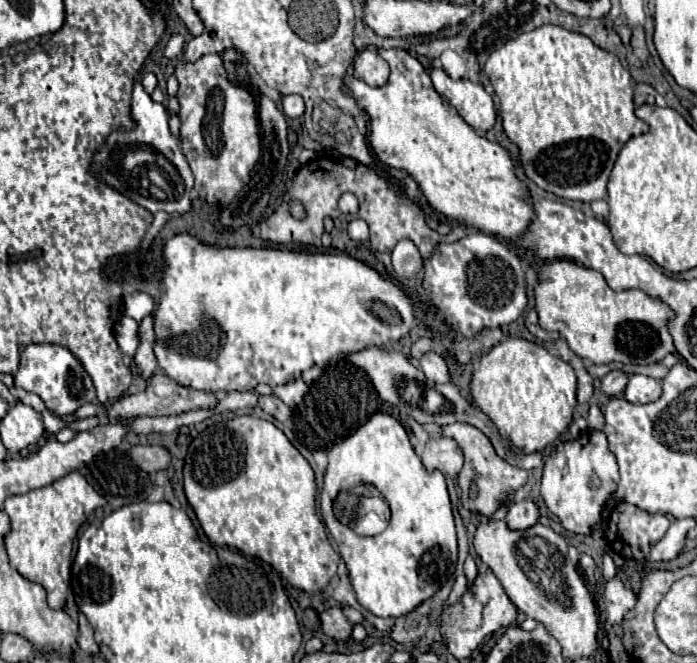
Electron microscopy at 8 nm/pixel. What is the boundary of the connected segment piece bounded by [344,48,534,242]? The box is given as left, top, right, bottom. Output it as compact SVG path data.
M390 48L390 50L378 50L378 54L390 64L390 78L384 86L372 88L366 82L360 82L358 78L354 78L353 64L348 68L346 78L344 78L346 86L352 88L352 94L358 102L358 106L368 116L368 128L370 128L368 140L370 140L370 146L372 146L376 158L390 168L406 170L418 182L420 190L426 194L430 206L436 212L440 212L448 218L460 220L470 228L484 230L486 234L502 236L506 240L518 242L520 234L526 230L534 212L532 212L530 204L526 204L526 200L524 200L528 196L528 190L516 178L514 162L512 162L508 150L504 150L496 142L490 142L484 136L478 136L462 120L458 110L434 90L432 80L428 76L428 72L424 70L424 66L416 58L412 58L406 50Z

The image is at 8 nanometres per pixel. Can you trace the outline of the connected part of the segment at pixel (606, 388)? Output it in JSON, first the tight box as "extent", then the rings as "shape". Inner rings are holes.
{"extent":[602,370,628,396],"shape":[[[612,370],[602,378],[602,392],[606,396],[618,396],[624,392],[626,380],[628,380],[628,376],[624,370]]]}

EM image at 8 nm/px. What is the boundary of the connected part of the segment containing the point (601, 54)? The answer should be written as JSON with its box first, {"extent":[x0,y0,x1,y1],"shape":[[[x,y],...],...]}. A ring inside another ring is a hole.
{"extent":[484,24,648,202],"shape":[[[548,24],[548,26],[540,26],[540,28],[532,30],[532,32],[526,32],[526,34],[518,36],[516,40],[508,40],[502,48],[494,50],[494,52],[490,54],[486,66],[484,66],[484,72],[488,74],[488,78],[490,78],[490,82],[492,82],[492,86],[494,86],[494,90],[496,90],[496,96],[498,96],[498,100],[500,100],[498,112],[500,112],[502,122],[504,122],[504,132],[506,132],[506,136],[508,136],[508,138],[518,146],[518,150],[520,150],[520,164],[522,164],[522,168],[524,168],[524,174],[526,174],[536,186],[540,186],[542,190],[552,192],[552,194],[556,194],[556,196],[560,196],[560,198],[566,198],[566,200],[580,200],[580,202],[606,200],[606,198],[608,198],[608,192],[606,192],[608,176],[610,176],[610,172],[612,172],[612,166],[614,166],[614,162],[616,162],[616,158],[618,158],[620,148],[622,148],[630,138],[640,136],[642,132],[648,130],[648,124],[636,118],[635,105],[633,102],[635,82],[630,72],[622,68],[620,60],[618,60],[614,54],[610,54],[610,52],[594,46],[590,38],[586,38],[586,36],[582,36],[582,34],[578,34],[578,32],[570,32],[570,30],[562,28],[562,26],[552,26],[552,24]]]}

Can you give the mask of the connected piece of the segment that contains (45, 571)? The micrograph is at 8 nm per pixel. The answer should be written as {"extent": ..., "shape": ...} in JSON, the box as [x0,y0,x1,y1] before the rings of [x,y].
{"extent":[4,472,106,608],"shape":[[[70,472],[62,480],[20,496],[4,500],[4,512],[10,516],[10,532],[4,536],[8,558],[24,578],[44,586],[50,608],[62,608],[70,593],[72,548],[78,528],[106,500],[78,472]]]}

